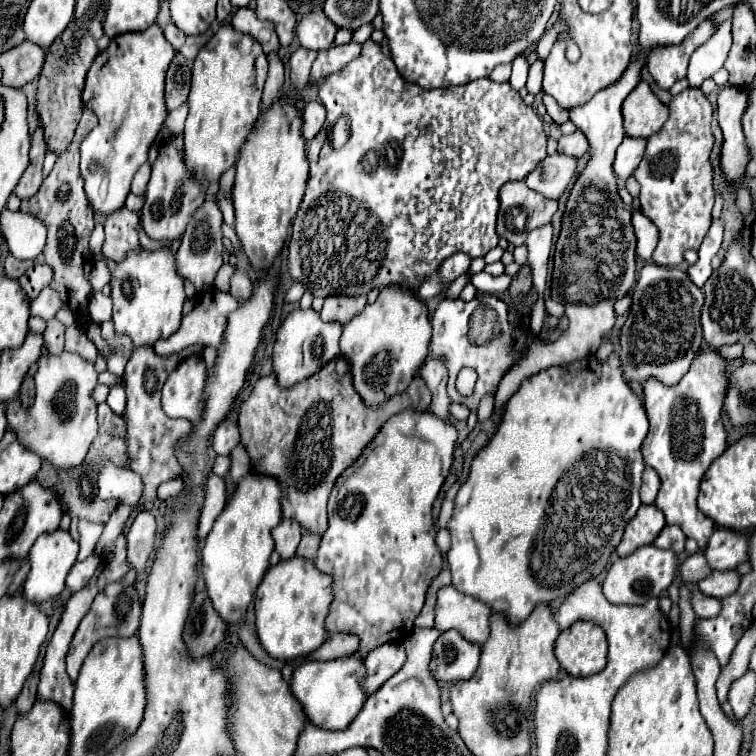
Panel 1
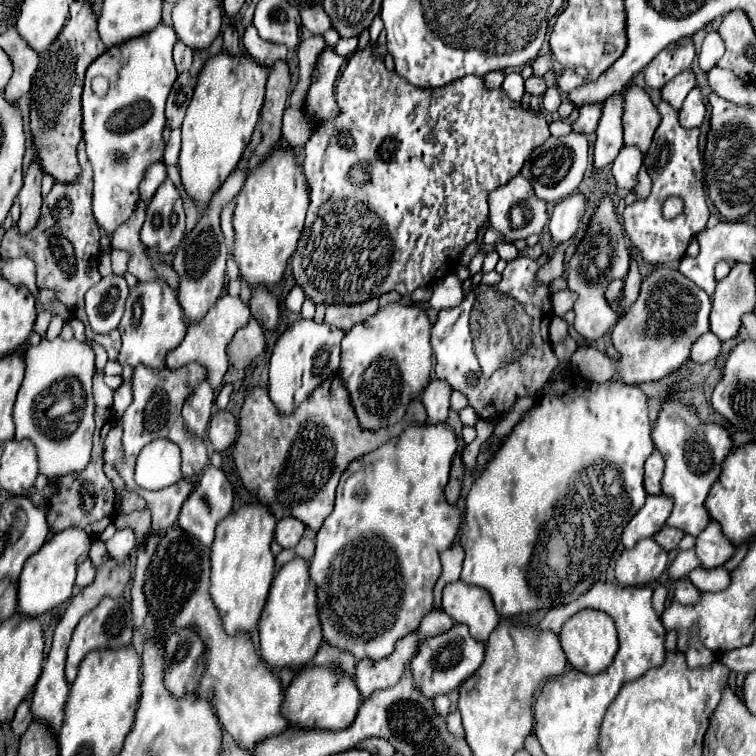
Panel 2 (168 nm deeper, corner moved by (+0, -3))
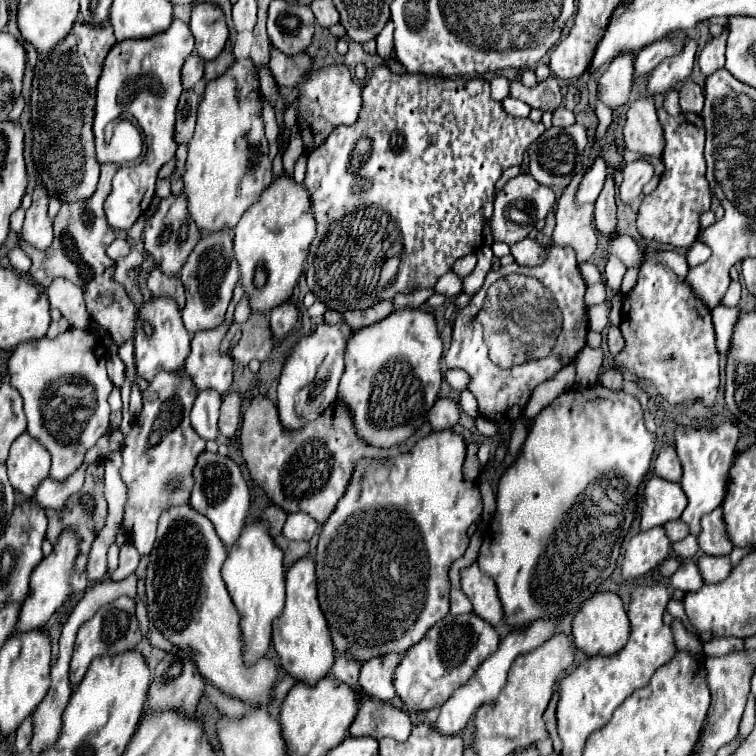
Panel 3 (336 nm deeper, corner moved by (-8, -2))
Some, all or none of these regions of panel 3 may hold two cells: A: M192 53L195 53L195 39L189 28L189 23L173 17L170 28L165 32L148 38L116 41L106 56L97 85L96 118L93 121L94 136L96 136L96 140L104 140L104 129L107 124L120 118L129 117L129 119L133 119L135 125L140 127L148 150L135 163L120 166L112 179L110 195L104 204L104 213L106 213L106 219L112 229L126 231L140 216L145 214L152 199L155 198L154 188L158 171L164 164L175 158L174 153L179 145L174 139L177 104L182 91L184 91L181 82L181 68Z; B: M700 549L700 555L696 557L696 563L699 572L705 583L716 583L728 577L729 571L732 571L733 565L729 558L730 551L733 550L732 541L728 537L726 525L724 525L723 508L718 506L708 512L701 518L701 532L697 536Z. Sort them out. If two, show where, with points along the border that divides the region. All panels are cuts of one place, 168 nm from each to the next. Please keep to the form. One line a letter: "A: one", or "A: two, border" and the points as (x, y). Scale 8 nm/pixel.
A: one
B: two, border (700, 553), (714, 555), (728, 555)

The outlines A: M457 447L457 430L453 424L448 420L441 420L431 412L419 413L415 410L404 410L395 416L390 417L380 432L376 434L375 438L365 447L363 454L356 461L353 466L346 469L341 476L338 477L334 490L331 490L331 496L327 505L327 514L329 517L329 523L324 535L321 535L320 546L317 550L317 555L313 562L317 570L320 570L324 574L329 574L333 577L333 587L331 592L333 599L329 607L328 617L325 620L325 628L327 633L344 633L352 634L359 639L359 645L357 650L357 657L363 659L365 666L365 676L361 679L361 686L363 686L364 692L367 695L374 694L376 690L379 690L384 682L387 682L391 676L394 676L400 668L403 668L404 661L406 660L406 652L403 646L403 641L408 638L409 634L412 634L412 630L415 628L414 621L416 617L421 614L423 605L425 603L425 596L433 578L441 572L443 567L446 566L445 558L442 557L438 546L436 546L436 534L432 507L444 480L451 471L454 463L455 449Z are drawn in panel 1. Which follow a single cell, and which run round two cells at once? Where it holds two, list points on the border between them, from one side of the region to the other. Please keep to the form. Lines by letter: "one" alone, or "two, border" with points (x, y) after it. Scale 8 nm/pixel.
A: two, border (402, 643), (395, 640), (382, 642), (372, 649), (365, 656), (365, 659)

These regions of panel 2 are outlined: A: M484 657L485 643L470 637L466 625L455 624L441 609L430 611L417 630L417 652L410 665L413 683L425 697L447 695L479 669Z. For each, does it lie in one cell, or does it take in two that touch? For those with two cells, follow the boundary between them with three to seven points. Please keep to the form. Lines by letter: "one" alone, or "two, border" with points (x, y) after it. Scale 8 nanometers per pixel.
A: two, border (455, 624), (446, 632), (427, 638), (417, 648)

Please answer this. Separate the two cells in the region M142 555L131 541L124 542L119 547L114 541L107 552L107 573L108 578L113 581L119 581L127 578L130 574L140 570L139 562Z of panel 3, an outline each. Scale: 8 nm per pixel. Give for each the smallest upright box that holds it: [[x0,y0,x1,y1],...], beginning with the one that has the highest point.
[[107,541,120,573],[108,541,142,581]]

